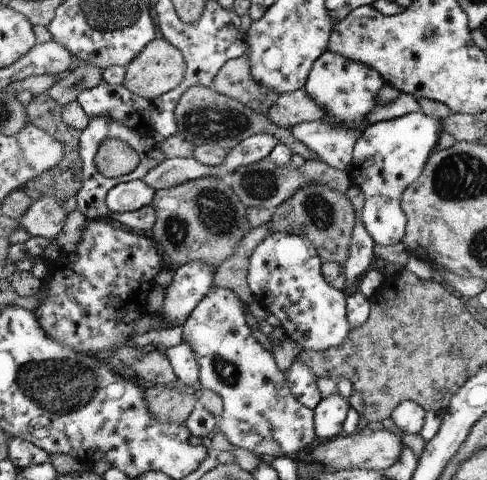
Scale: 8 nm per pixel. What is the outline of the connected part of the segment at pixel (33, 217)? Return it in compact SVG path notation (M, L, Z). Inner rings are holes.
M45 196L28 207L19 218L19 226L32 237L44 237L51 244L45 250L44 259L54 259L60 248L55 240L56 235L64 226L68 214L55 197Z

